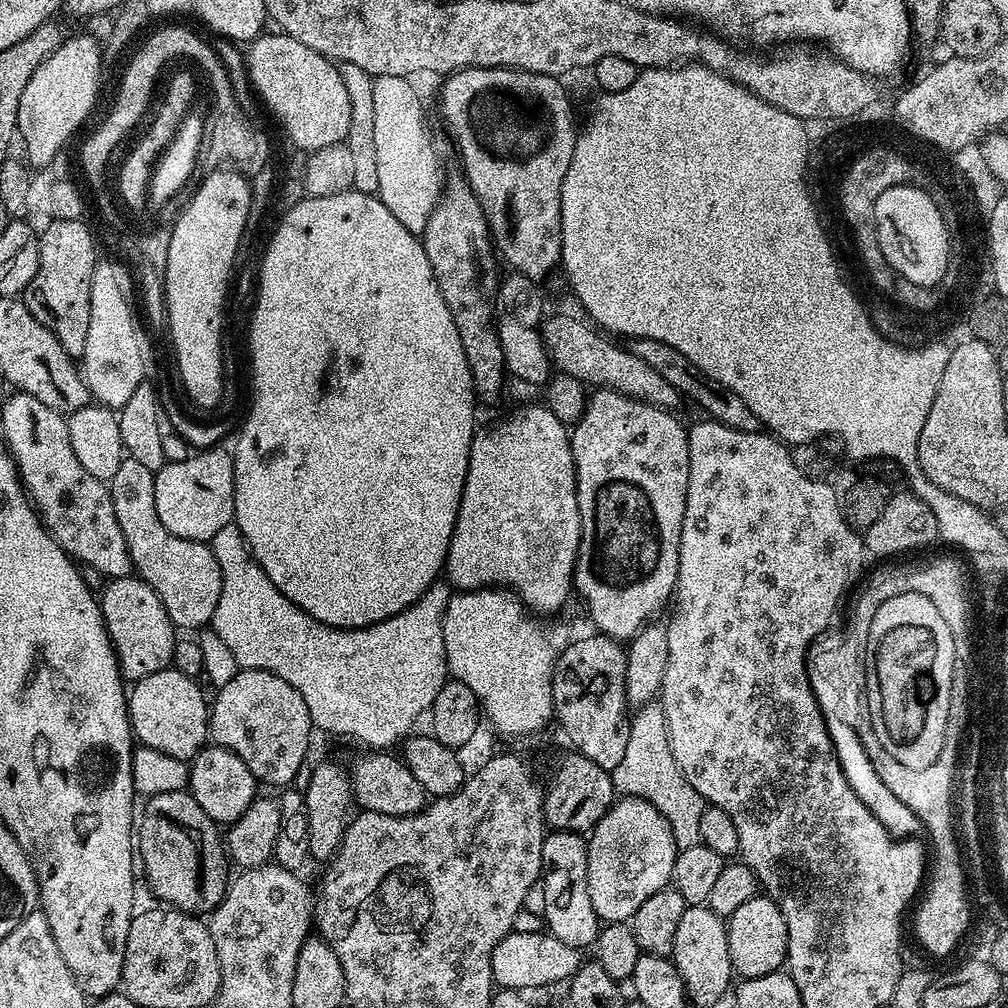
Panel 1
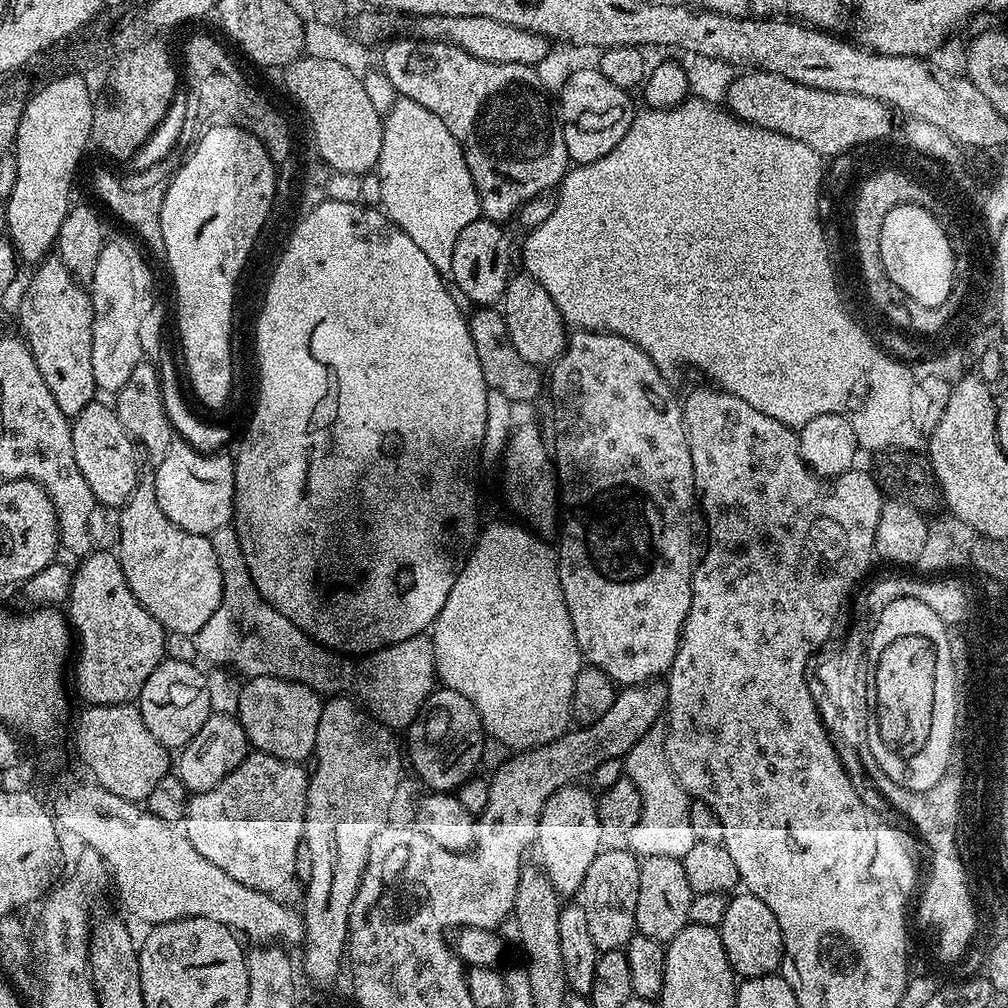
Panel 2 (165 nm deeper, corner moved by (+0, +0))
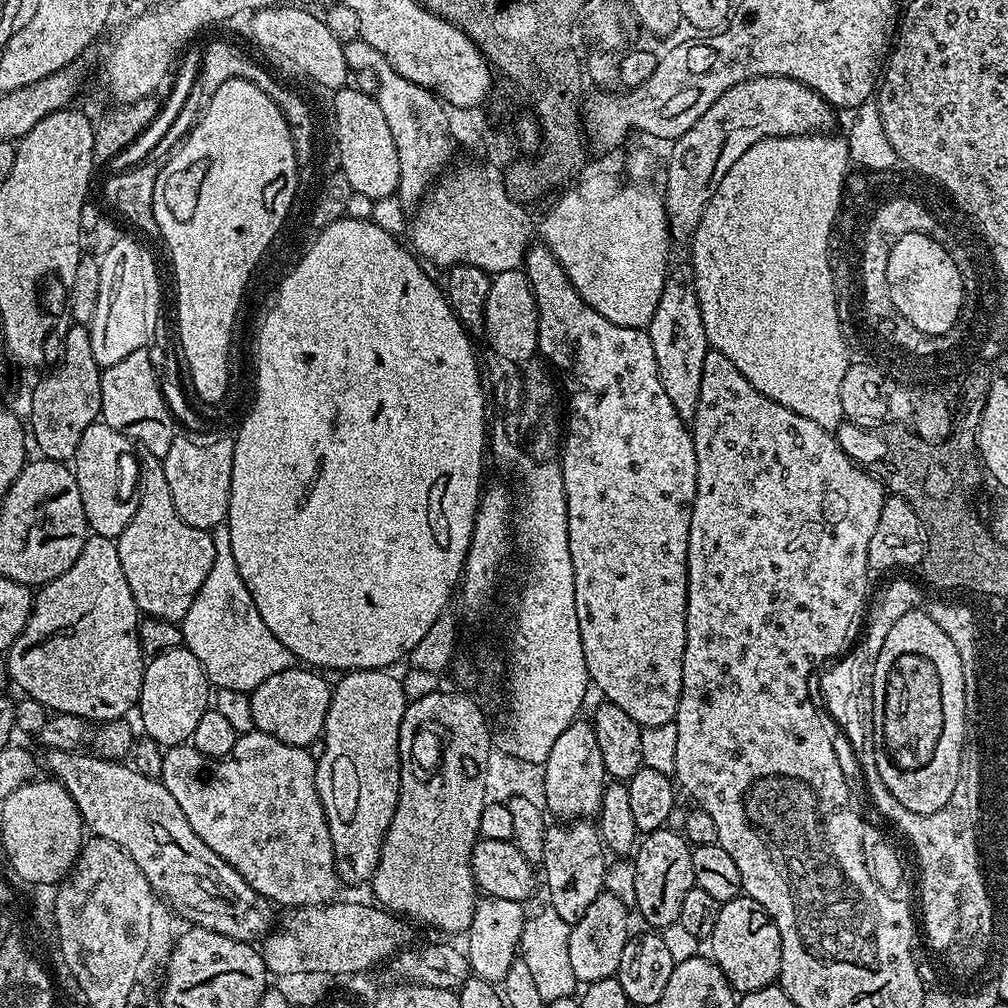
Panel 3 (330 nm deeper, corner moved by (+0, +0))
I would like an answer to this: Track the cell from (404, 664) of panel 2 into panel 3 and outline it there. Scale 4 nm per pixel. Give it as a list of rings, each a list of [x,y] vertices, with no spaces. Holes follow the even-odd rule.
[[[226,526],[211,529],[214,542],[214,566],[198,590],[198,598],[186,610],[186,618],[179,621],[184,635],[183,647],[189,648],[198,658],[202,670],[208,676],[209,685],[226,690],[238,690],[251,694],[266,678],[282,674],[282,670],[293,667],[294,657],[262,622],[246,582],[234,566],[234,554],[230,550],[230,530]]]

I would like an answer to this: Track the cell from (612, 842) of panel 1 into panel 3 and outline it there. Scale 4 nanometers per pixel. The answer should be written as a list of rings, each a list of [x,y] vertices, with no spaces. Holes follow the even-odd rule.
[[[603,891],[594,902],[590,902],[586,914],[571,925],[571,932],[566,946],[570,950],[570,963],[574,978],[581,985],[587,986],[602,978],[616,975],[618,962],[622,962],[622,950],[626,946],[630,908],[623,904],[614,893]]]

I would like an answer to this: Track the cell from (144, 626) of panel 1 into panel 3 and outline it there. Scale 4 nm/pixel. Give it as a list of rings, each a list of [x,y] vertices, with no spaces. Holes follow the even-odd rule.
[[[89,535],[86,546],[82,546],[82,554],[78,554],[78,562],[74,562],[74,566],[70,566],[70,570],[66,570],[66,574],[54,578],[35,593],[32,601],[32,613],[29,615],[29,621],[26,622],[24,632],[18,634],[12,647],[6,652],[7,669],[11,683],[16,683],[25,697],[36,699],[44,708],[53,713],[74,714],[89,722],[95,722],[95,720],[98,720],[97,722],[119,721],[121,718],[127,717],[127,712],[131,708],[133,711],[140,702],[146,663],[144,651],[140,649],[140,638],[137,635],[141,619],[140,607],[134,602],[134,594],[130,594],[130,585],[126,582],[126,574],[122,574],[122,562],[118,562],[116,541],[105,536]]]

